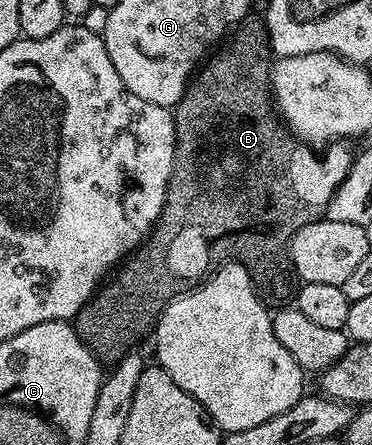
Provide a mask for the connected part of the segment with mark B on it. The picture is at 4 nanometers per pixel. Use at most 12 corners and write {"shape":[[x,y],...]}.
{"shape":[[263,17],[174,107],[164,207],[74,322],[115,364],[213,268],[294,290],[354,150],[278,117]]}

